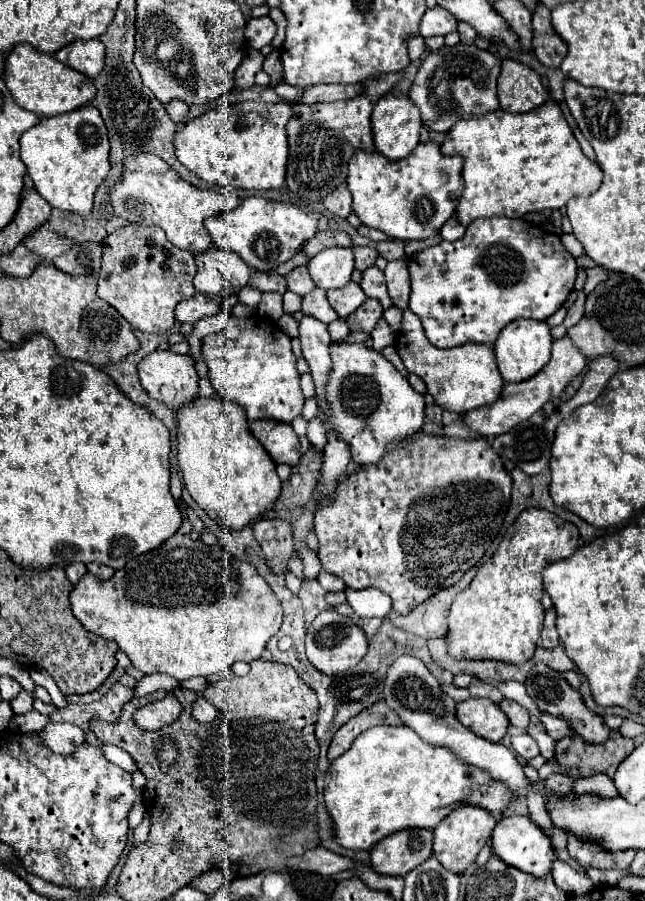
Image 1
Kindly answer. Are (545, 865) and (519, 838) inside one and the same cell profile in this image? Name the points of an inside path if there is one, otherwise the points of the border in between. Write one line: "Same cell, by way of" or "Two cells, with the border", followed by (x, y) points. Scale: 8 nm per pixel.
Same cell, by way of (539, 845)

